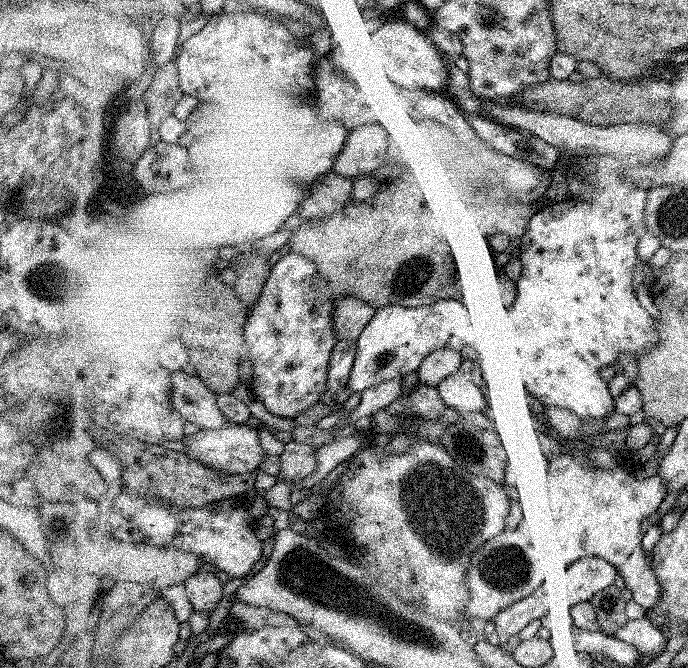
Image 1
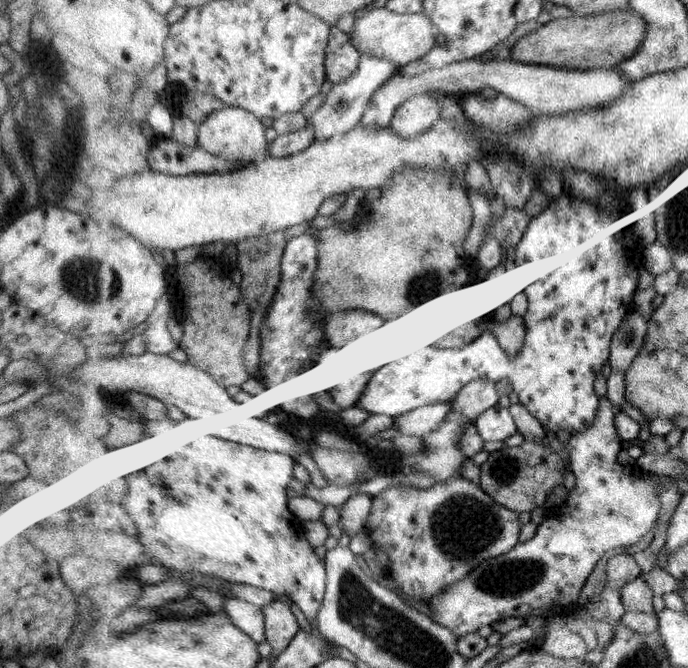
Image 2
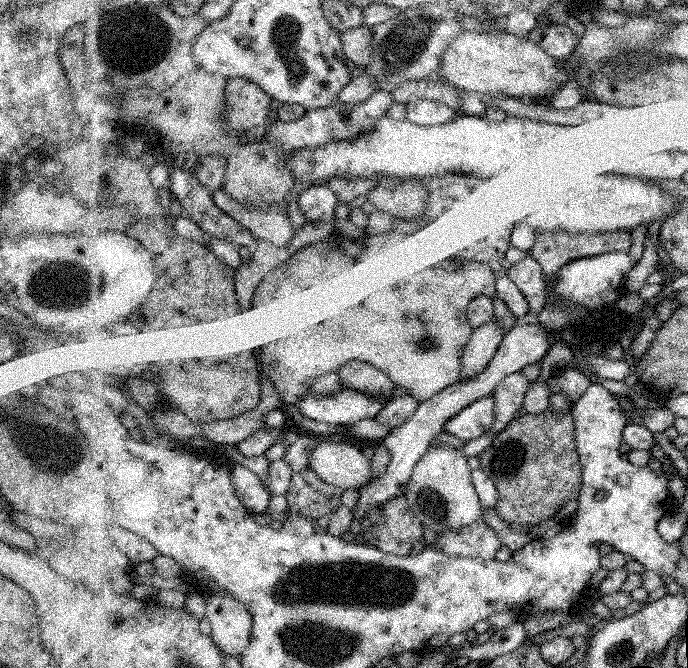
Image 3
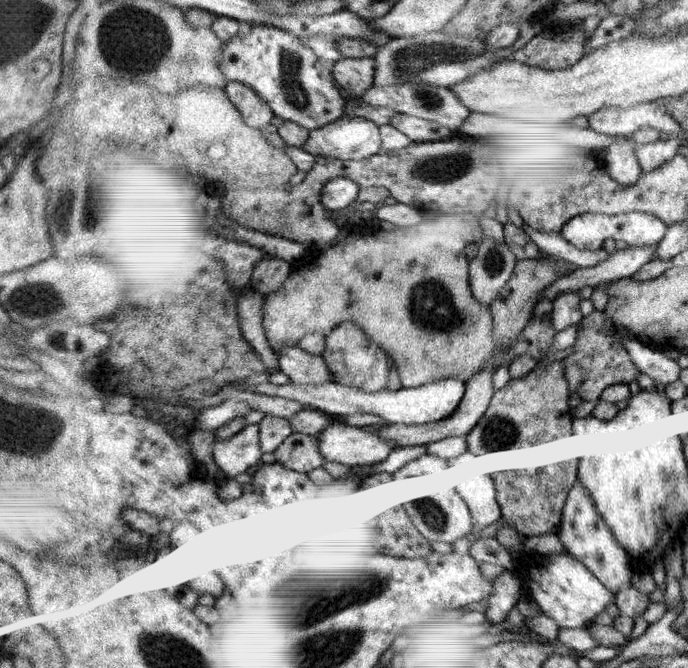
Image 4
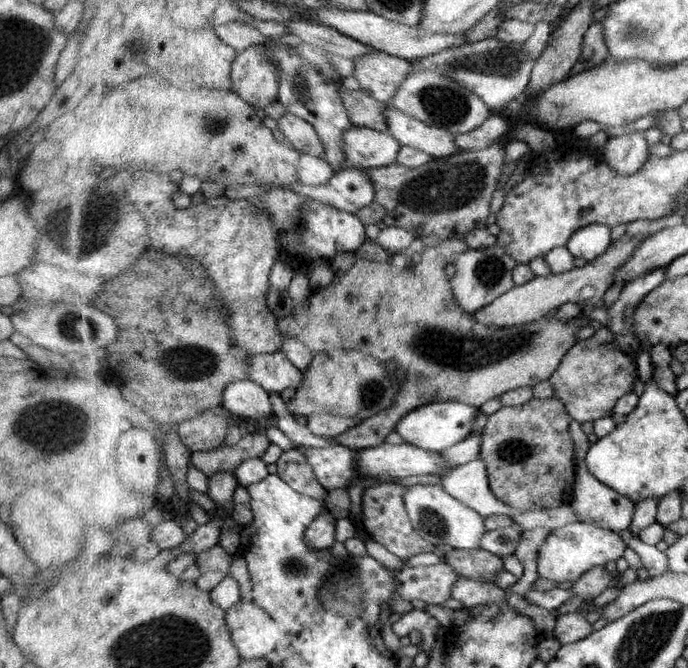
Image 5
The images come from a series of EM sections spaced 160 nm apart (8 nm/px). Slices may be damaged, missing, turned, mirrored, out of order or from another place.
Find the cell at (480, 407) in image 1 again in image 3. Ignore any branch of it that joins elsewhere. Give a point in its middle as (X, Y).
(476, 421)

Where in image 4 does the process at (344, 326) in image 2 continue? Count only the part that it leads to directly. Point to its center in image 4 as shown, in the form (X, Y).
(354, 361)

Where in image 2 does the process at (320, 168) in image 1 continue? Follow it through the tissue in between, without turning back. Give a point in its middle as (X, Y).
(342, 109)

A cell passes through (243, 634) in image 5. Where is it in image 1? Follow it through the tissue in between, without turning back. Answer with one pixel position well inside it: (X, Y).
(206, 592)

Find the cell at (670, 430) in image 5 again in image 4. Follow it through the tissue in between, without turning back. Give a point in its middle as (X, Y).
(649, 484)

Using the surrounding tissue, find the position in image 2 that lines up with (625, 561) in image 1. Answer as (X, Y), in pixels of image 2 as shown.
(642, 563)

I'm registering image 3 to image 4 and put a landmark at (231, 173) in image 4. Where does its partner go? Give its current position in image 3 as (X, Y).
(227, 165)

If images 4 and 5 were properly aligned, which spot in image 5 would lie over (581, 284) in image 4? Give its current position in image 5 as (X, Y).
(586, 299)

